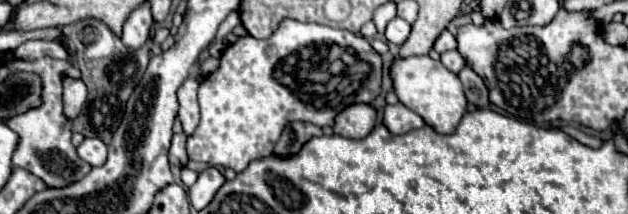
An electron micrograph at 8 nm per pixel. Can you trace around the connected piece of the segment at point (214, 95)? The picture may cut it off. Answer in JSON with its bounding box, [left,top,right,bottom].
[187,18,381,172]

